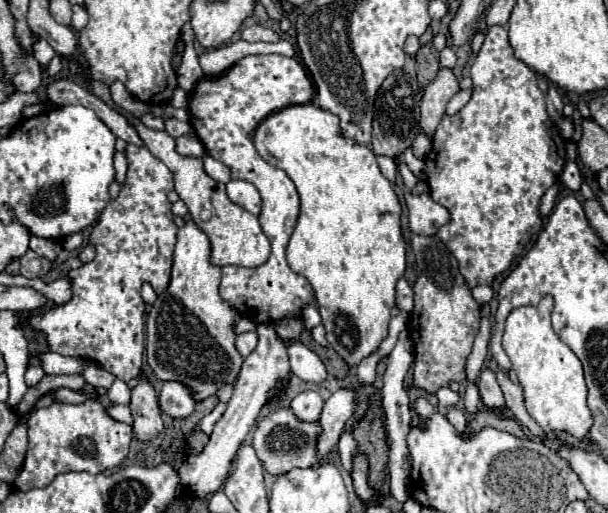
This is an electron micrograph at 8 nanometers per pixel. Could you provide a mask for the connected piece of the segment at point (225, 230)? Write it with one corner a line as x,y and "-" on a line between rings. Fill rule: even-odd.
90,82
88,84
88,90
92,94
96,94
98,98
102,98
108,106
114,106
120,114
126,114
130,118
130,122
136,126
140,138
144,140
146,148
152,152
152,156
156,156
158,160
162,160
170,170
174,170
174,190
178,192
180,200
188,206
190,210
190,216
194,220
194,224
210,238
210,246
212,246
212,254
210,254
210,262
214,266
228,266
228,264
234,264
234,266
260,266
268,260
270,256
270,242
268,238
264,236
262,228
260,228
260,222
254,214
246,212
244,208
236,206
234,202
228,200
226,196
226,186
212,180
204,168
202,168
202,160
198,158
188,158
188,156
180,156
176,152
176,142
174,138
168,134
168,132
158,132
158,130
150,130
146,128
136,116
124,112
122,108
118,108
112,98
110,98
110,88
102,82

